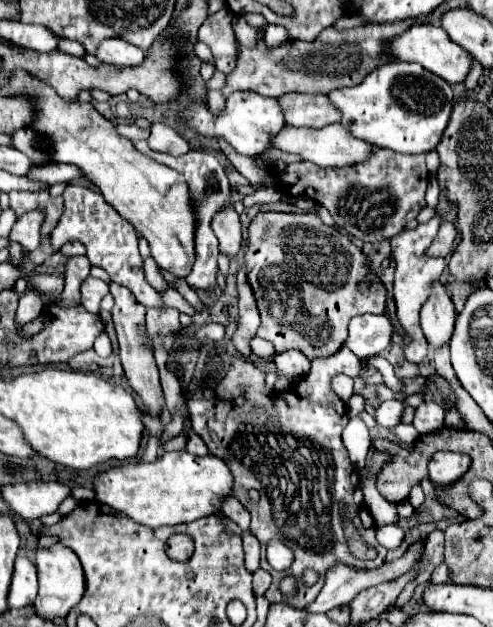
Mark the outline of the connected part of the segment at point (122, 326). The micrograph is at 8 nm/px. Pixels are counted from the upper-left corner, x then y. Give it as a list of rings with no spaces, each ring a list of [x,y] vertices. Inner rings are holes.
[[[109,282],[109,292],[115,298],[115,306],[113,306],[111,314],[113,314],[117,338],[119,338],[119,354],[121,354],[121,364],[123,364],[125,376],[129,380],[129,386],[143,400],[143,404],[149,406],[149,412],[153,416],[157,416],[157,412],[165,404],[165,398],[163,398],[163,390],[159,384],[159,370],[157,370],[157,364],[153,358],[153,346],[151,346],[149,338],[145,336],[145,306],[135,300],[131,290],[127,290],[115,282]]]

